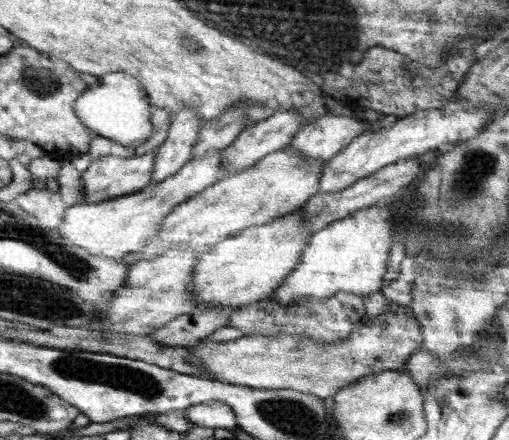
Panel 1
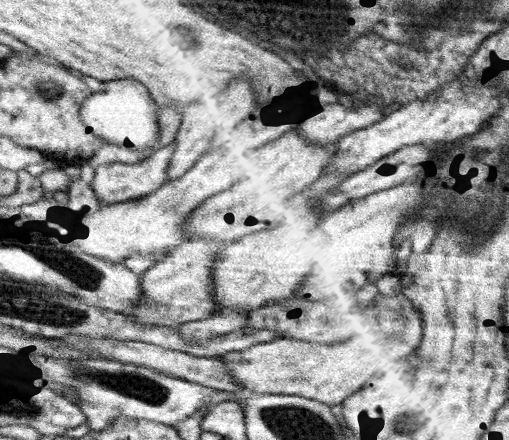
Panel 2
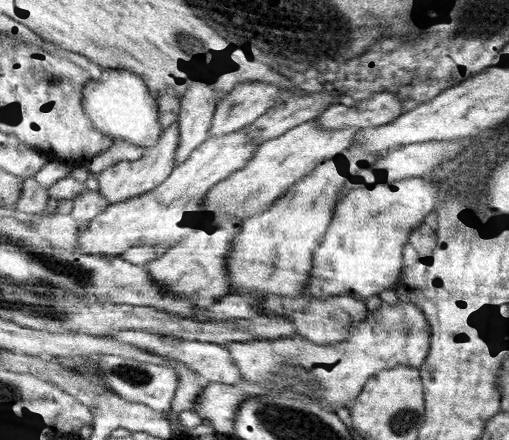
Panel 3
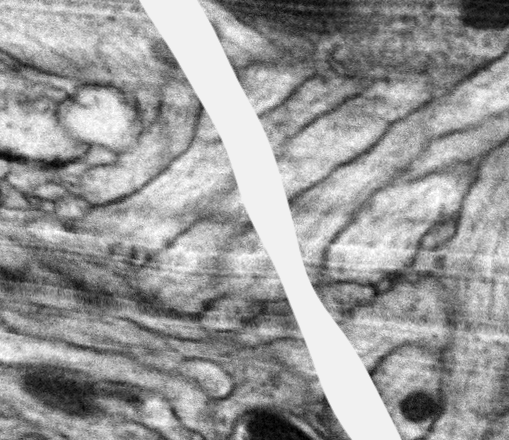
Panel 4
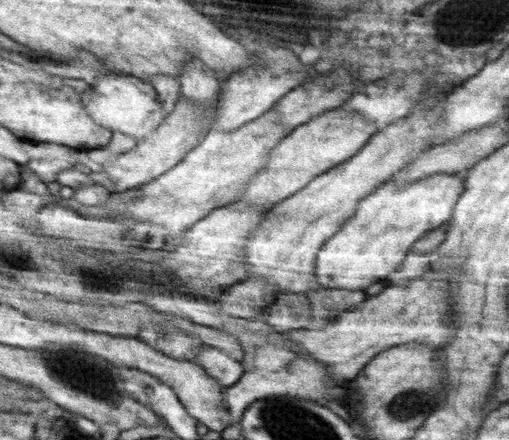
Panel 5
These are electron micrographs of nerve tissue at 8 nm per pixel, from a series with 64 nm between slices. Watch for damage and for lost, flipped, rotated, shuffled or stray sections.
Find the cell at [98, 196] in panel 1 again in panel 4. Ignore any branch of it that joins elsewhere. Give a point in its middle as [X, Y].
[104, 185]

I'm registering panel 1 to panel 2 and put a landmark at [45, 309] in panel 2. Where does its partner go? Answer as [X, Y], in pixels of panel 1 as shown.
[40, 302]

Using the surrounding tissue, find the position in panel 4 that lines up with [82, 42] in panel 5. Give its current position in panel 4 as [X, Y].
[64, 50]

